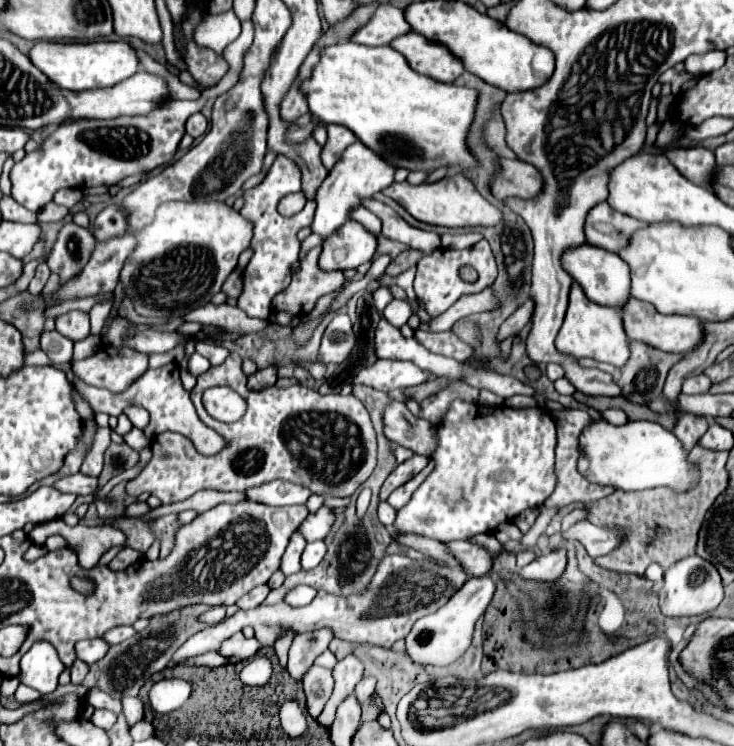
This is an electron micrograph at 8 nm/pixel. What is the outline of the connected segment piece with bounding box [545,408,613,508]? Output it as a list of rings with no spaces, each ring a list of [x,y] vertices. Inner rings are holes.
[[[565,408],[565,410],[557,410],[553,412],[555,424],[557,424],[557,436],[559,436],[559,444],[557,444],[557,462],[555,462],[555,474],[557,474],[557,486],[553,490],[553,494],[545,500],[547,506],[567,506],[571,502],[579,502],[579,504],[591,504],[597,502],[605,496],[609,496],[613,492],[611,486],[599,486],[599,484],[591,484],[587,478],[583,478],[577,470],[577,460],[579,460],[579,434],[591,426],[591,416],[585,410],[573,410],[573,408]]]

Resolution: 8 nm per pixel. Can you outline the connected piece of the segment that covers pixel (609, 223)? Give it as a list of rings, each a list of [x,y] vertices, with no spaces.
[[[599,202],[597,206],[591,208],[587,222],[585,222],[585,238],[587,244],[609,250],[609,252],[619,252],[623,250],[633,234],[641,230],[643,222],[621,214],[613,210],[607,202]]]

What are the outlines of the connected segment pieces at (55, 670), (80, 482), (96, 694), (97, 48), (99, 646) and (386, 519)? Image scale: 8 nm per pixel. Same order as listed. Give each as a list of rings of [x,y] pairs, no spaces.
[[[39,640],[23,654],[19,680],[41,694],[49,694],[57,688],[57,678],[63,670],[65,664],[59,660],[57,650],[47,640]]]
[[[71,474],[71,476],[63,476],[59,478],[53,488],[57,488],[59,492],[69,492],[69,494],[91,494],[97,488],[97,478],[87,476],[87,474]]]
[[[91,688],[89,694],[87,694],[87,700],[91,706],[95,708],[107,708],[107,710],[113,710],[115,714],[121,712],[121,700],[109,696],[107,692],[103,692],[101,688]]]
[[[119,40],[119,42],[67,42],[67,44],[57,44],[57,42],[37,42],[31,52],[29,52],[31,62],[55,84],[59,84],[65,90],[93,90],[93,88],[109,88],[115,86],[131,74],[137,74],[141,70],[141,62],[137,56],[137,50]]]
[[[91,638],[91,640],[79,640],[75,644],[75,652],[77,658],[83,660],[85,664],[93,664],[97,660],[101,660],[109,650],[109,644],[103,638]]]
[[[379,502],[377,516],[379,516],[379,522],[381,522],[381,524],[391,526],[391,524],[395,522],[395,508],[391,508],[387,502]]]

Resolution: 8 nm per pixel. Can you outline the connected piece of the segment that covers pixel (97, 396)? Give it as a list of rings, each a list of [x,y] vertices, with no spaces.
[[[167,364],[163,368],[155,368],[155,370],[147,370],[129,390],[121,392],[121,394],[115,394],[115,392],[109,392],[105,388],[95,388],[95,386],[87,386],[81,378],[75,376],[73,380],[75,384],[75,390],[89,402],[89,406],[93,408],[95,414],[99,412],[105,412],[109,416],[121,416],[123,410],[127,406],[141,406],[145,408],[150,414],[150,422],[148,426],[143,430],[145,435],[149,439],[153,439],[156,435],[162,432],[179,432],[187,438],[193,440],[193,444],[197,446],[197,450],[201,454],[217,454],[225,440],[211,428],[207,428],[199,416],[191,398],[189,398],[189,392],[183,388],[181,384],[181,378],[179,378],[179,366],[177,364]]]

